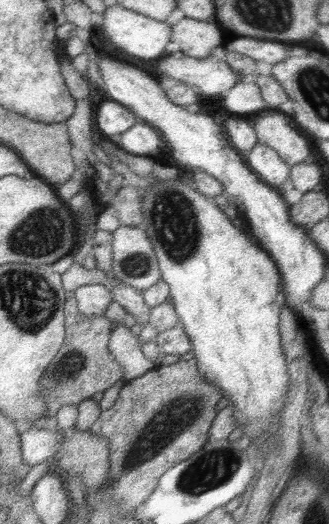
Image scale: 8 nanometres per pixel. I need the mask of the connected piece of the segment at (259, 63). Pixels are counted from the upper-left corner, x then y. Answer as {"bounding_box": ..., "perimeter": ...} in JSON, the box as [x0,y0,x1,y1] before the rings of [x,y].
{"bounding_box":[223,38,289,76],"perimeter":[[[237,38],[223,48],[225,48],[225,52],[237,52],[237,54],[249,56],[255,62],[257,72],[261,76],[271,76],[271,66],[285,60],[285,52],[289,50],[289,44],[253,40],[253,38]]]}

